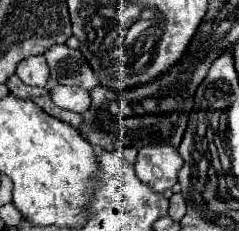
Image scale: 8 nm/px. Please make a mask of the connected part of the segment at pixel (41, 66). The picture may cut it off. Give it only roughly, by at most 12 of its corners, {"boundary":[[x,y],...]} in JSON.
{"boundary":[[43,54],[19,62],[17,76],[31,86],[49,84]]}

